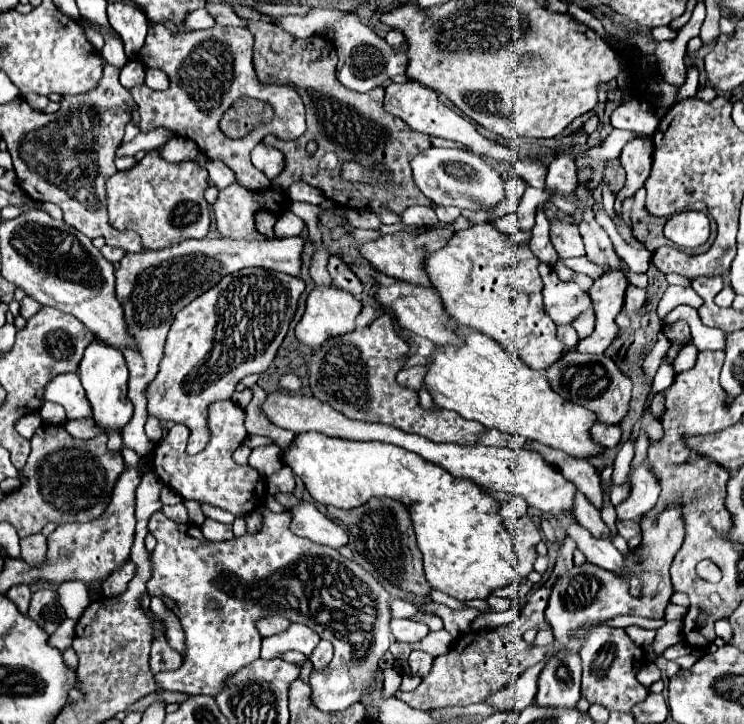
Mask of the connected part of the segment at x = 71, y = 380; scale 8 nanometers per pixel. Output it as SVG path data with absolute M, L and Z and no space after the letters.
M59 373L43 389L45 401L53 401L65 407L67 419L91 417L87 397L83 393L77 373Z

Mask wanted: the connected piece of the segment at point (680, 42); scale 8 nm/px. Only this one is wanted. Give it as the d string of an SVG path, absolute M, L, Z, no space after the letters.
M697 3L693 9L693 15L689 19L687 25L683 25L677 31L677 37L671 41L659 41L655 47L655 55L659 57L659 69L663 79L673 85L673 87L681 87L685 83L685 75L687 75L687 67L685 67L685 49L687 49L687 41L699 35L701 23L705 19L705 5Z

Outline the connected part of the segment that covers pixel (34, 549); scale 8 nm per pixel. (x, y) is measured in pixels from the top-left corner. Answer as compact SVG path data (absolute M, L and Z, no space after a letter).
M41 533L21 541L21 559L25 563L39 567L41 563L45 563L45 557L47 557L47 539Z

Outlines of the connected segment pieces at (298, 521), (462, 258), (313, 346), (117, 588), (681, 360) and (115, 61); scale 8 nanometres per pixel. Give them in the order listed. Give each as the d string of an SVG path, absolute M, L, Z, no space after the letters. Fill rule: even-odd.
M299 501L297 505L293 505L285 511L291 513L289 527L295 535L311 539L311 541L321 543L321 545L329 545L333 549L347 545L349 537L345 533L345 527L327 519L323 513L319 513L315 509L315 505L311 505L307 501Z
M491 223L455 231L445 247L425 255L425 273L449 317L459 325L487 333L531 369L545 371L547 365L561 357L565 345L555 337L555 323L543 309L539 259L527 243L513 247L509 237Z
M315 287L307 297L303 319L295 327L295 337L299 339L301 345L309 347L311 351L317 351L321 349L323 341L351 333L355 329L353 321L359 315L359 311L361 311L361 301L351 293L343 293L341 289L335 287Z
M129 560L120 569L115 571L109 579L102 585L102 597L117 597L124 593L129 585L129 581L135 574L136 565ZM124 569L131 569L130 572Z
M692 342L684 345L673 362L675 373L679 373L679 371L687 371L687 369L694 367L697 355L698 349Z
M105 37L105 47L101 49L101 55L109 65L117 69L121 69L127 63L127 55L123 51L123 43L119 37Z

